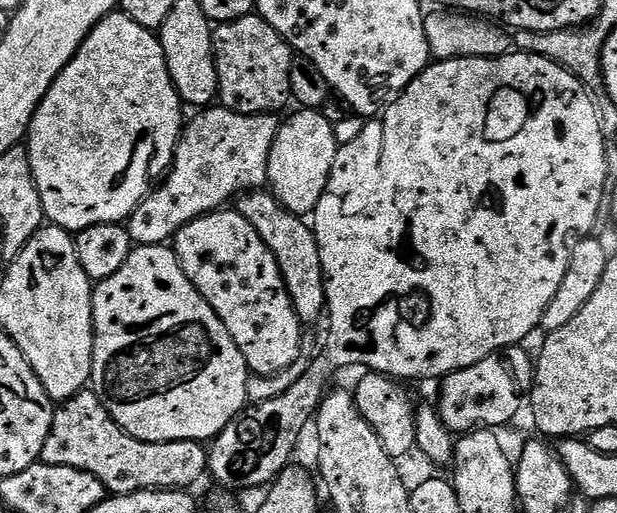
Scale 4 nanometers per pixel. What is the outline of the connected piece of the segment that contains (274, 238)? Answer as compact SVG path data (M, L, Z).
M268 190L246 192L236 197L235 211L243 218L247 218L247 222L251 222L251 226L255 226L255 230L259 234L259 238L263 238L267 250L271 250L271 254L275 254L275 262L279 266L279 270L283 274L283 282L287 286L287 294L295 306L295 314L301 320L302 325L309 326L309 324L315 323L320 316L322 319L327 312L325 275L323 274L323 262L319 258L319 246L312 227L302 217L288 212Z

